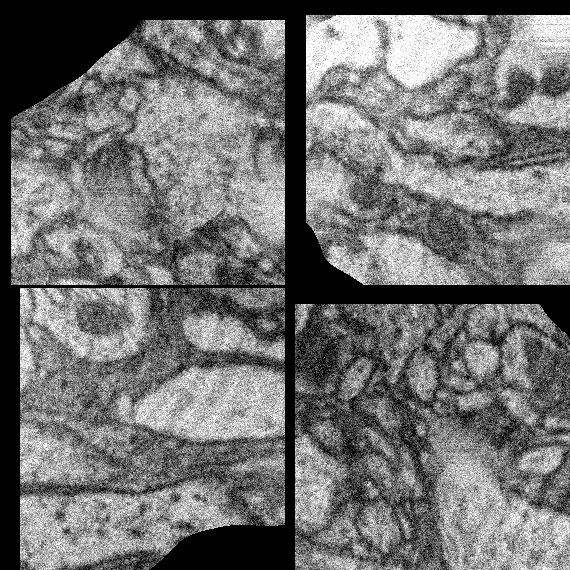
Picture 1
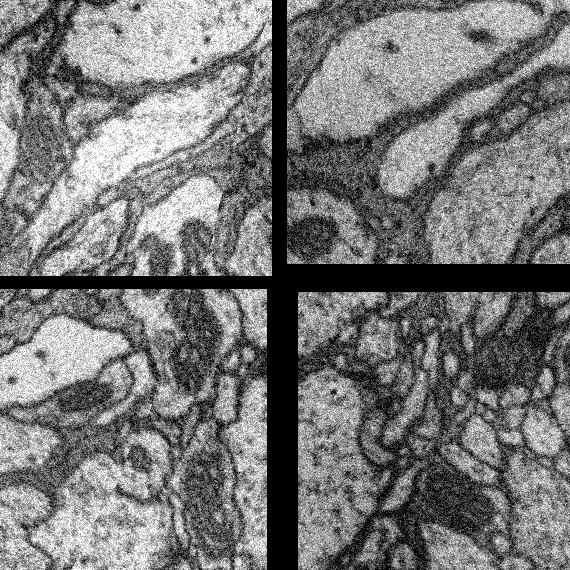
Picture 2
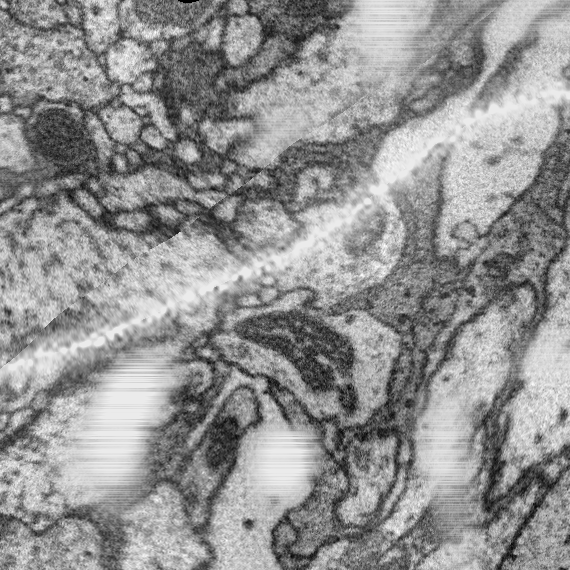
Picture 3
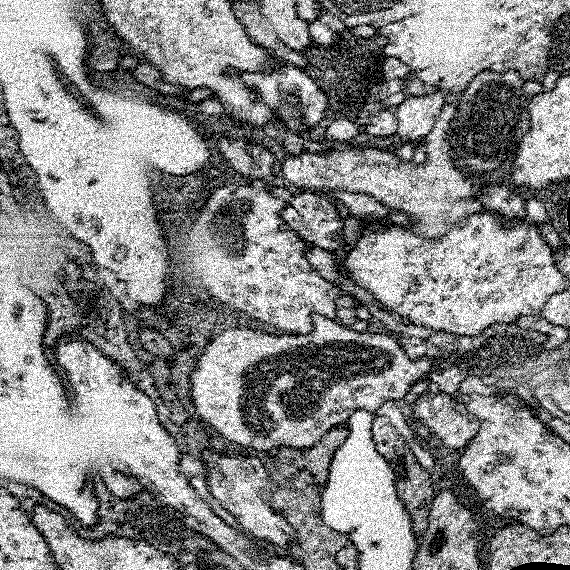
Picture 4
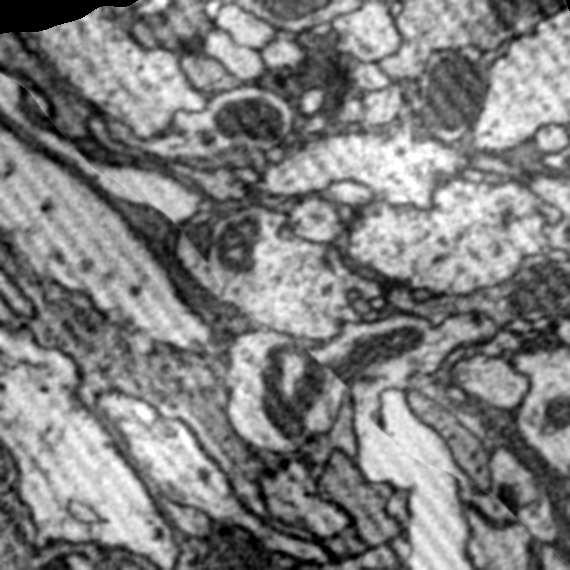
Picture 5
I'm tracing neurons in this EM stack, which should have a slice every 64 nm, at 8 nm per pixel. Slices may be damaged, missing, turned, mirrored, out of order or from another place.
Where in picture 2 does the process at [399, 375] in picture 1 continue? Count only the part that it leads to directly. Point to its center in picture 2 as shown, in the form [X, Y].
[458, 457]

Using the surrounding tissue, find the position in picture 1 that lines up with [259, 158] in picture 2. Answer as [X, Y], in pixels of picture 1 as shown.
[101, 401]

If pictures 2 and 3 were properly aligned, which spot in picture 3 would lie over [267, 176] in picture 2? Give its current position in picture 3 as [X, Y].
[428, 252]

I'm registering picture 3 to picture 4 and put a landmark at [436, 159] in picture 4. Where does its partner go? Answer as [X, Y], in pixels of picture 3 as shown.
[106, 162]

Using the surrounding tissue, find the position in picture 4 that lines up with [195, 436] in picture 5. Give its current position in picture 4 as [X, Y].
[152, 413]

